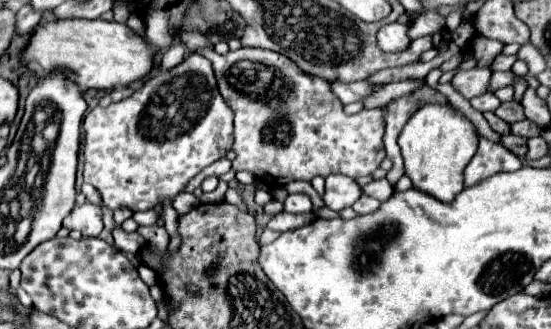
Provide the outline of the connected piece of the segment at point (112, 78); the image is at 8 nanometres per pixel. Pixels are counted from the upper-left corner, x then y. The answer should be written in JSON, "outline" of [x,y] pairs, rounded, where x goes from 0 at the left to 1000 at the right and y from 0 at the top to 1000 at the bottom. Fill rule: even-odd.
{"outline":[[[105,61],[105,67],[91,67],[73,79],[62,109],[54,116],[54,134],[44,146],[40,158],[40,188],[65,219],[69,237],[98,219],[98,213],[116,213],[123,225],[123,237],[131,237],[142,261],[149,261],[152,274],[160,267],[174,267],[174,274],[203,274],[203,267],[221,267],[232,261],[236,249],[247,249],[254,237],[261,237],[265,225],[276,219],[276,207],[283,201],[283,140],[272,134],[261,109],[247,103],[240,85],[232,85],[232,73],[221,67],[192,67],[192,61]]]}

